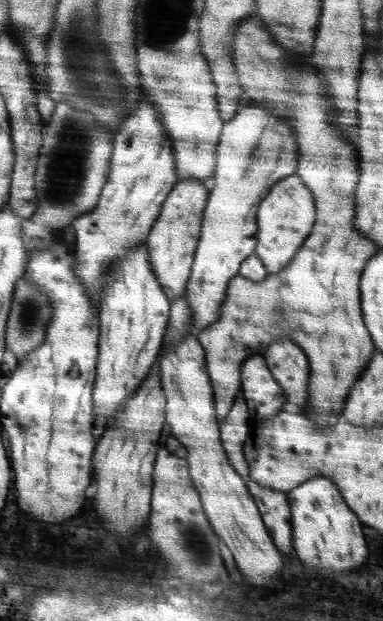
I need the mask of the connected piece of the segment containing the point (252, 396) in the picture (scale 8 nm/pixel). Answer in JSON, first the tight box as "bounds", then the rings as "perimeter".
{"bounds":[241,354,286,421],"perimeter":[[[260,354],[249,355],[241,368],[243,399],[253,417],[258,421],[265,417],[275,417],[286,402],[285,392],[273,378]]]}

